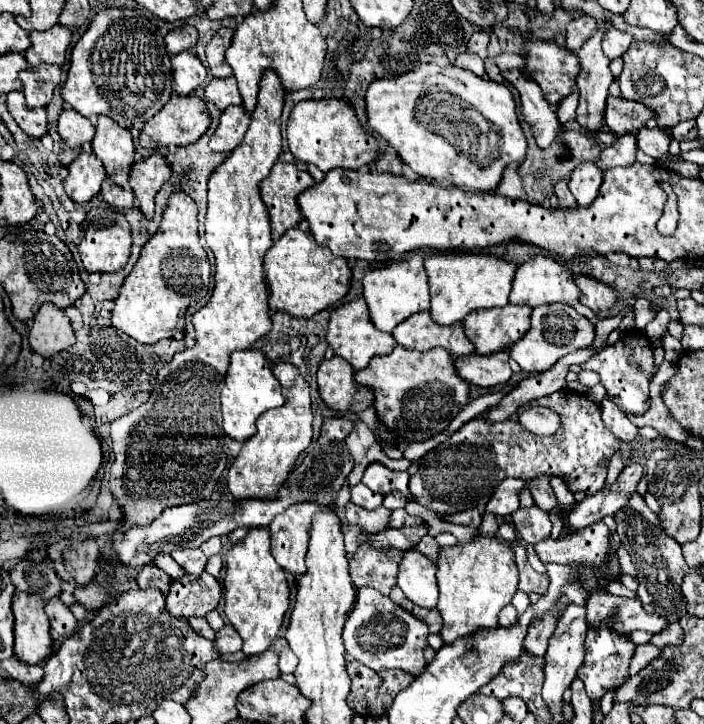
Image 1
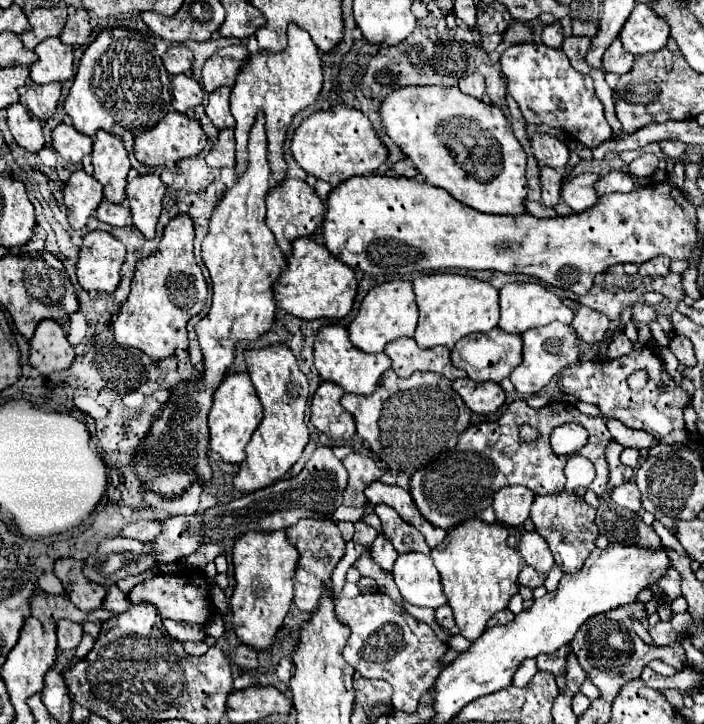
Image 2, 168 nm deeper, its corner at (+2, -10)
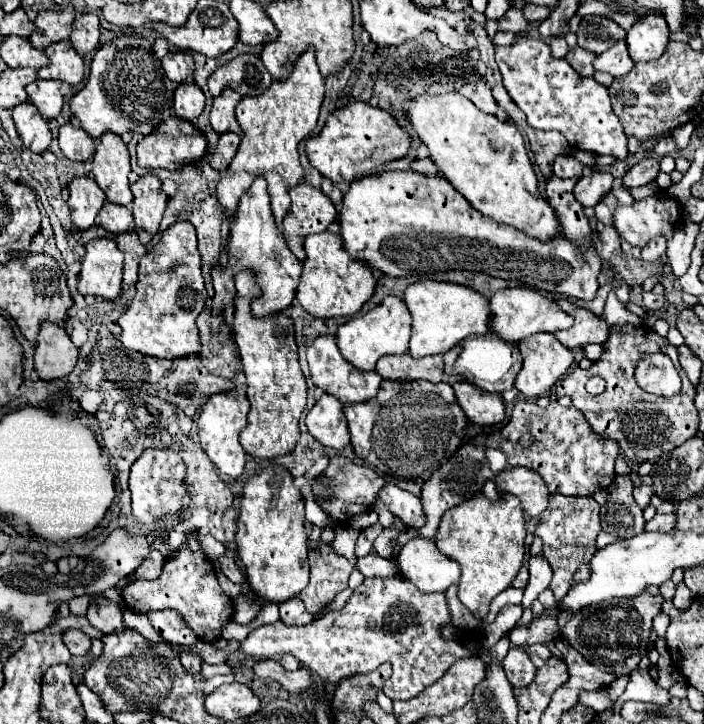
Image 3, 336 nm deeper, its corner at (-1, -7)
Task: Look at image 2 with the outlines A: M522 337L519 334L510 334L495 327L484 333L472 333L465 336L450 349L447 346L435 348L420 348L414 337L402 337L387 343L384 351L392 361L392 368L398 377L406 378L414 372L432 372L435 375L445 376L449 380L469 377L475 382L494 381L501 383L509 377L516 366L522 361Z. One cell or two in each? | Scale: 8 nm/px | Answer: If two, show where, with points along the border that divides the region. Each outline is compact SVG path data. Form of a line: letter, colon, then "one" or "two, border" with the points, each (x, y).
A: two, border (450, 349), (450, 360), (468, 376)

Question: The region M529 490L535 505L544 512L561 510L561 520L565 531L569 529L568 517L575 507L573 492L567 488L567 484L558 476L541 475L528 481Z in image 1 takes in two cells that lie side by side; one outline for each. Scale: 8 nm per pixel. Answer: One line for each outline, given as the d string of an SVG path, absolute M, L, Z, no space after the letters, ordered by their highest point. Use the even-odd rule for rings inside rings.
M541 475L536 476L533 480L528 481L529 490L533 500L535 500L535 505L544 512L551 512L551 510L561 510L559 514L561 515L561 520L563 521L563 526L565 531L569 529L568 517L570 511L575 507L575 503L571 505L561 505L555 492L550 484L550 476Z
M558 476L550 477L550 484L559 500L559 504L568 506L575 503L573 492L570 492L566 486L567 484L561 478Z

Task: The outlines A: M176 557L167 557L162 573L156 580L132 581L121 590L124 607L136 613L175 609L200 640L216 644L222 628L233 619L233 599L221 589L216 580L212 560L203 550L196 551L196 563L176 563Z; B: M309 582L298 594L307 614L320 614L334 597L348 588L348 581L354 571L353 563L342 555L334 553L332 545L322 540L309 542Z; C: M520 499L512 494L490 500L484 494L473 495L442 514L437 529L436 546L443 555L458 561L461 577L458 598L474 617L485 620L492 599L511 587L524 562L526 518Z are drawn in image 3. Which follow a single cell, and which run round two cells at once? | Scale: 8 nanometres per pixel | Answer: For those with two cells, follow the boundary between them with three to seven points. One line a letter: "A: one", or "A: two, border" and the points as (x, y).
A: one
B: one
C: one

